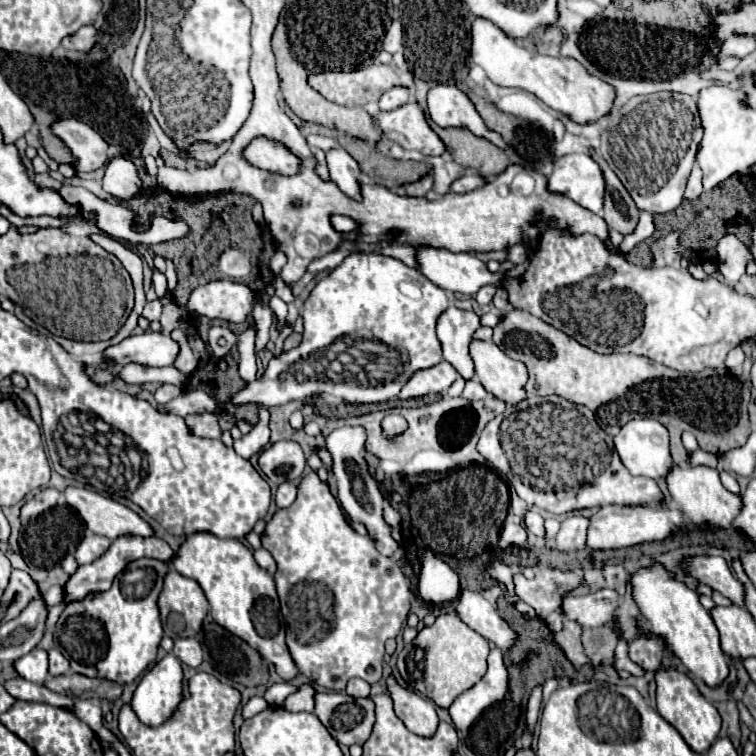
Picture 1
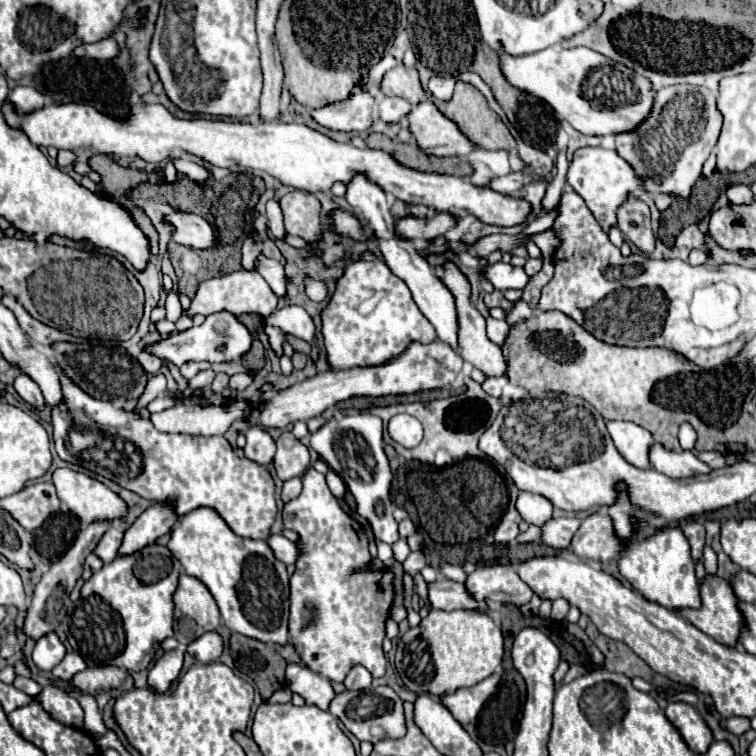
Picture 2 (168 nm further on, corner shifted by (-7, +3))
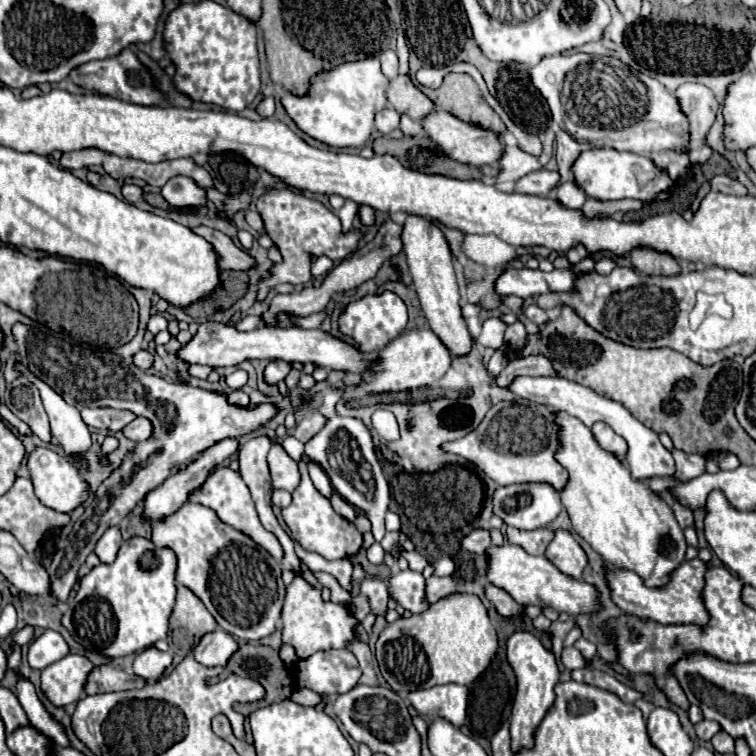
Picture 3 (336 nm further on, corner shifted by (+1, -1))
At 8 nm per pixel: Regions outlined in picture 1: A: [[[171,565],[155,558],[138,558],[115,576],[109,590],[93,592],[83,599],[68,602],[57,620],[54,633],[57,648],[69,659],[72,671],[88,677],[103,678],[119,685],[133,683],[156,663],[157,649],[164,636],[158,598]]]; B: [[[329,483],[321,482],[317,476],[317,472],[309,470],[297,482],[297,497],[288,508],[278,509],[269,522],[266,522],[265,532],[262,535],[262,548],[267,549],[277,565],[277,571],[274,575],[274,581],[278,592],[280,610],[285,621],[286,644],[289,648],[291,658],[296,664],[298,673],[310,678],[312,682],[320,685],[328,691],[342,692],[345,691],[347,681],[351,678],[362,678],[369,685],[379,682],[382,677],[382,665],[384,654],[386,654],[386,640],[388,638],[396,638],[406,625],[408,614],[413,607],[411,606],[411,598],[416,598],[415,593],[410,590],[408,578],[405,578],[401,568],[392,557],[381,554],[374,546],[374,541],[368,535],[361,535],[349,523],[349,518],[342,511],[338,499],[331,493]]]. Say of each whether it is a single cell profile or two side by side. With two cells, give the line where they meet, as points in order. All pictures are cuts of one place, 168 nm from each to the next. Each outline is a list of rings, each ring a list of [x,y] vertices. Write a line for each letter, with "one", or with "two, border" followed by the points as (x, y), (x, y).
A: one
B: one

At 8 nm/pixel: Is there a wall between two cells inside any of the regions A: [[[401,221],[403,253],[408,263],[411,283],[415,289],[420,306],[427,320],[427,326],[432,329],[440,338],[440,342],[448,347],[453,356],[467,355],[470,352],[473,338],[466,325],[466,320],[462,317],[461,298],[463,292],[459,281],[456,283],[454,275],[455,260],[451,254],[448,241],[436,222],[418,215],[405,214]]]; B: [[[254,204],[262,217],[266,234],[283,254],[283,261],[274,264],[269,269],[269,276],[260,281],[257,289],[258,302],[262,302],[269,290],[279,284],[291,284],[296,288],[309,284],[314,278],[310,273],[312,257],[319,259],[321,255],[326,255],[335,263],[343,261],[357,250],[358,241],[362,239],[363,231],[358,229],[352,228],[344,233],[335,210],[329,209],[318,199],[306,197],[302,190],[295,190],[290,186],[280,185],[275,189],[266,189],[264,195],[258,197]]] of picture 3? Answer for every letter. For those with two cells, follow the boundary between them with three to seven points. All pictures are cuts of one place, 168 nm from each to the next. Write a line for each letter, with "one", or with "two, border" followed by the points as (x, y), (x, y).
A: one
B: one

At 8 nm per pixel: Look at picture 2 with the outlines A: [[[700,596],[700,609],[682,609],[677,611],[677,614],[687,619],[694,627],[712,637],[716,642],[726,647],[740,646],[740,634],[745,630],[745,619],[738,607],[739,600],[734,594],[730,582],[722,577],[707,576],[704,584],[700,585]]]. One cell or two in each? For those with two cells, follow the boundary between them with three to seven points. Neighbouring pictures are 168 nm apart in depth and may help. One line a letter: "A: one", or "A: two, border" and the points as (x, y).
A: one

